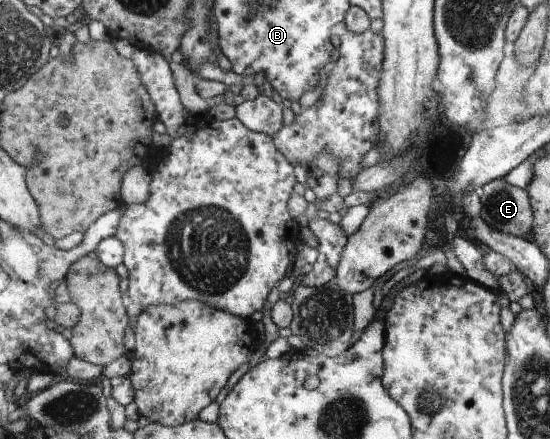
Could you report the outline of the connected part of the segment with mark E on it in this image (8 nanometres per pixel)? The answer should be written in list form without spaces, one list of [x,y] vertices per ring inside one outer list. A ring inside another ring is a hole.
[[[505,177],[482,186],[481,218],[495,230],[514,237],[531,231],[533,218],[524,188],[514,187]]]

